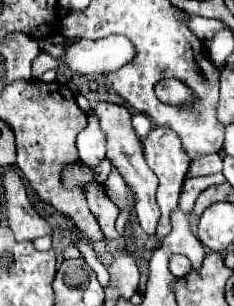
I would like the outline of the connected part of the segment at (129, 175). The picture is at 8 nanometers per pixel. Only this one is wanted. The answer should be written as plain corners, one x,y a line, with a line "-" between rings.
98,103
94,111
100,117
100,127
106,133
106,147
108,147
106,157
110,159
110,163
116,167
116,171
122,175
122,179
126,181
126,185
134,193
134,209
136,209
140,227
144,229
144,233
152,233
158,225
158,219
160,219
160,209
156,207
156,183
158,183
158,179
152,173
152,169
146,165
146,159
144,159
144,153
140,147
140,139
130,125
130,113
124,107
112,105
112,103

